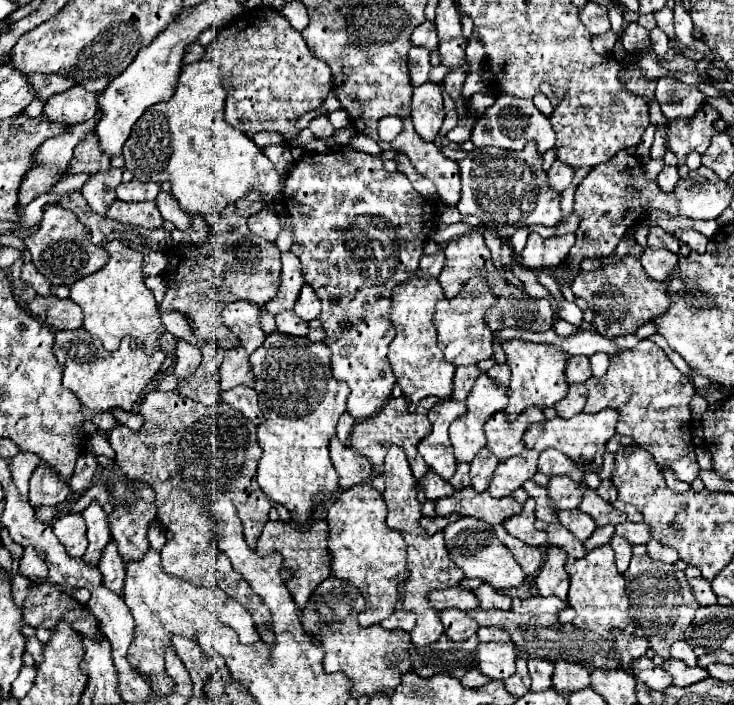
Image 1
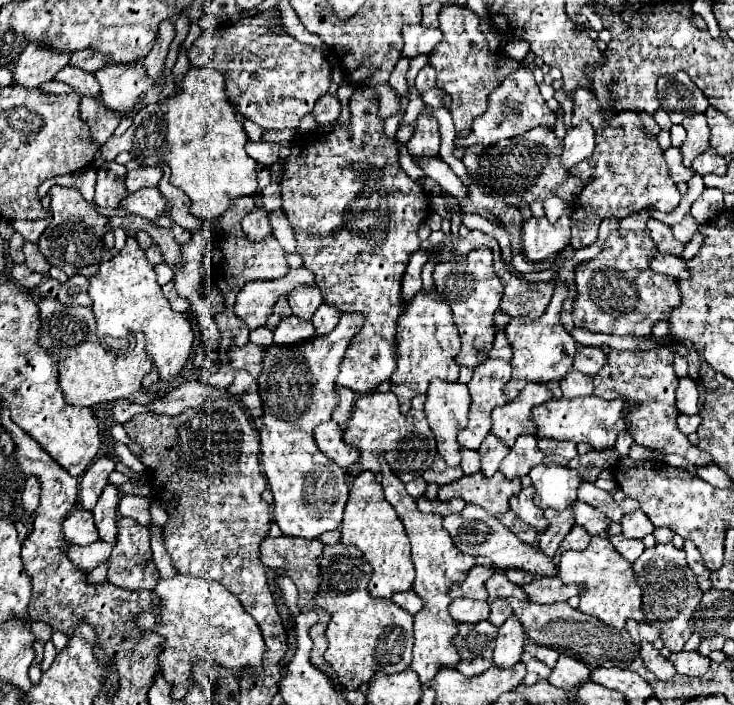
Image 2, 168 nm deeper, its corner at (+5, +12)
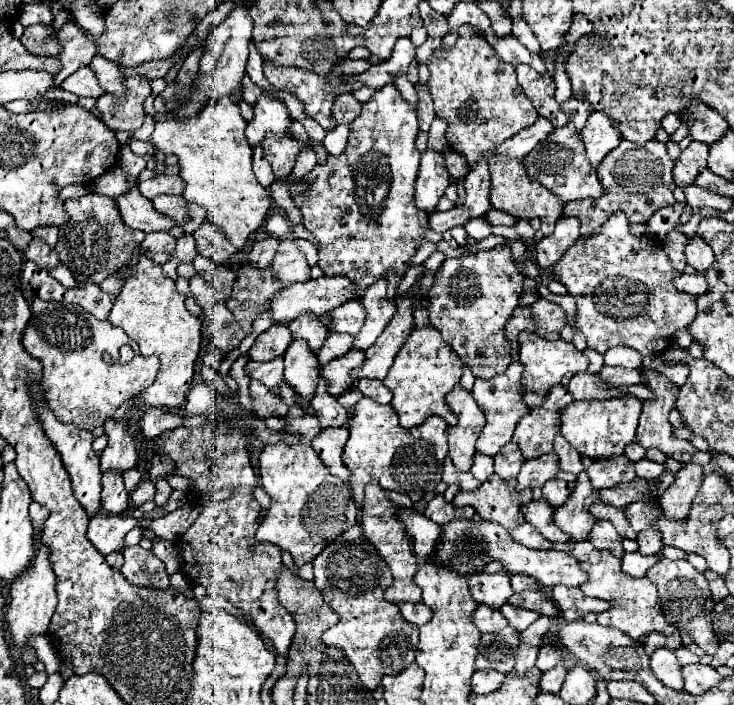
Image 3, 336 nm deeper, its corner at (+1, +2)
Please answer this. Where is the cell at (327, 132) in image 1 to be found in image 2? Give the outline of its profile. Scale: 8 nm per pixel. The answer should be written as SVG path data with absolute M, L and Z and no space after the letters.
M325 94L323 98L319 98L319 102L313 108L313 116L315 116L317 124L335 122L339 118L339 114L341 114L341 104L335 94Z

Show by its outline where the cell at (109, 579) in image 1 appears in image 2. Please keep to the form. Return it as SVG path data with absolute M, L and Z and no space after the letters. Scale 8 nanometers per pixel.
M107 484L99 496L97 506L93 508L95 524L99 530L99 536L103 542L115 542L117 540L117 504L119 504L121 492L117 486Z

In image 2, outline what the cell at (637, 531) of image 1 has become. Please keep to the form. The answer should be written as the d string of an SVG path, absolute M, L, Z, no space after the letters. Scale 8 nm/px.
M641 510L625 514L621 520L621 526L623 526L625 538L645 538L647 534L653 534L653 530L655 530L651 520Z

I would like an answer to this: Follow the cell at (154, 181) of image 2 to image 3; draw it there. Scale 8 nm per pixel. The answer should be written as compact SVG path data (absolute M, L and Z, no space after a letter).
M161 174L161 176L155 176L147 182L139 182L139 192L149 200L159 194L181 194L181 190L183 190L183 182L175 174L171 174L171 176Z

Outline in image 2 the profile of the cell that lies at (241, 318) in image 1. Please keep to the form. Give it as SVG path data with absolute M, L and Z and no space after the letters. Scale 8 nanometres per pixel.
M307 268L291 270L287 276L279 280L257 280L243 286L243 290L237 294L235 302L235 314L247 322L251 330L265 324L265 320L271 316L275 302L295 290L297 286L315 286L315 274Z

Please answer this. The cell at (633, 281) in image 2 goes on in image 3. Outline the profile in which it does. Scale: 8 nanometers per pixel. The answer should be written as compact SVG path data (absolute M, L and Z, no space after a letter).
M615 212L607 218L607 222L597 228L595 232L581 236L565 254L563 258L553 264L553 276L555 280L563 282L567 292L577 302L577 316L575 316L575 328L585 336L587 348L597 350L599 354L605 354L613 346L627 346L635 348L641 356L659 354L667 348L669 340L677 330L687 328L695 314L695 296L683 294L673 286L673 278L679 272L675 272L669 264L667 254L661 248L661 242L657 242L651 236L635 236L629 232L629 222L623 212Z

